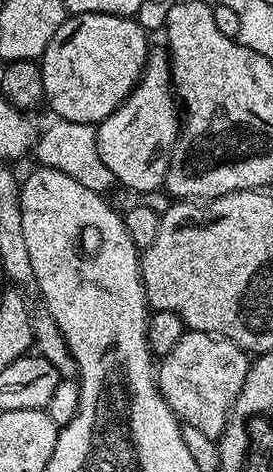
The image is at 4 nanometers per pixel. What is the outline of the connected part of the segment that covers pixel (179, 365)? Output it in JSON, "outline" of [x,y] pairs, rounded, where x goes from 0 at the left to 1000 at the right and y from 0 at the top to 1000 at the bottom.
{"outline":[[[685,699],[674,712],[659,712],[645,737],[590,752],[575,769],[579,828],[608,843],[656,894],[795,932],[821,915],[864,839],[879,839],[879,822],[894,822],[919,765],[919,752],[846,716]]]}

